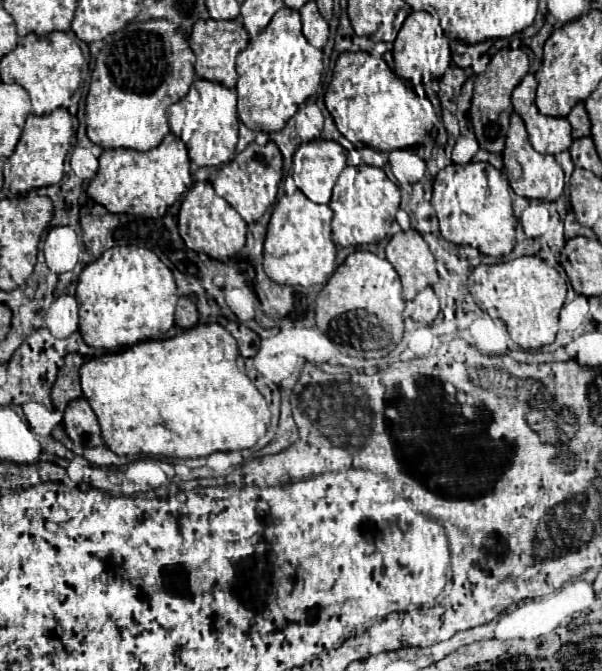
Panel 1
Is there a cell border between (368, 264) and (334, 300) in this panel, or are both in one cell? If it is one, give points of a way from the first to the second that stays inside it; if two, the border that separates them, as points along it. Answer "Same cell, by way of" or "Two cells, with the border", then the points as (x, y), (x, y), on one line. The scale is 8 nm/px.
Same cell, by way of (344, 279)

